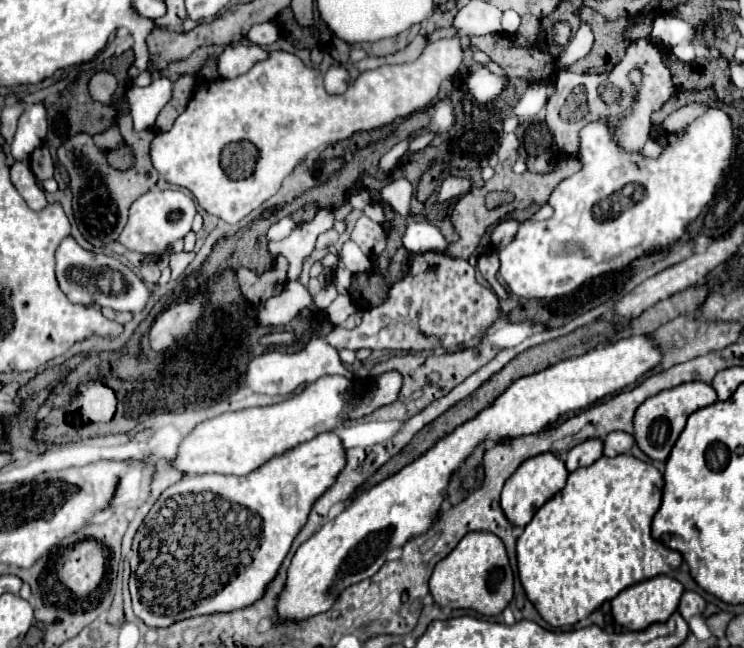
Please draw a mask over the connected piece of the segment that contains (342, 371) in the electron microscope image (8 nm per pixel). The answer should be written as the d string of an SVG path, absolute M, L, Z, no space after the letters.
M312 337L308 341L308 345L304 347L304 351L300 353L282 353L282 351L268 351L256 359L250 361L248 371L244 375L244 383L254 389L256 393L266 393L266 395L290 395L292 391L296 391L302 385L310 385L320 377L326 375L342 375L346 379L354 379L354 373L348 371L344 367L344 363L340 361L338 353L330 349L330 345L320 339L320 337Z

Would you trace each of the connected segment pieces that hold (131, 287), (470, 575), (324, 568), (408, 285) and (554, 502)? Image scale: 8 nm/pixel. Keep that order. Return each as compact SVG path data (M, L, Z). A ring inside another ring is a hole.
M72 235L62 239L62 243L56 249L56 279L64 295L72 303L80 303L80 305L98 303L102 307L106 305L116 311L138 313L146 307L146 301L150 297L150 289L126 265L122 265L114 257L108 257L102 253L90 253L82 249ZM78 253L80 253L80 259L78 259Z
M468 533L454 547L454 551L444 557L430 577L430 593L436 595L440 607L452 609L472 609L482 615L498 615L512 601L514 573L508 563L504 543L492 533Z
M628 337L620 339L616 343L604 345L600 349L592 349L580 357L572 357L566 361L560 361L544 371L538 371L534 375L522 377L514 381L488 409L484 409L476 419L460 425L454 429L454 433L440 439L432 449L428 449L422 457L400 469L396 475L384 479L376 487L360 493L342 513L338 513L332 521L328 521L318 533L314 533L306 543L298 547L298 551L292 557L292 563L286 573L286 583L278 595L276 601L276 619L280 623L302 623L312 619L314 615L326 613L332 609L332 605L340 599L340 593L348 589L350 585L356 585L368 577L372 577L382 563L386 561L386 553L398 545L404 545L408 539L422 535L430 529L432 517L438 511L440 503L444 501L442 493L448 487L450 475L462 465L462 461L474 451L474 447L480 441L498 441L502 437L522 437L530 433L540 433L544 427L554 423L560 415L584 409L590 403L596 403L598 399L604 399L618 389L634 383L640 375L644 375L648 369L656 367L660 363L660 349L648 339L648 337Z
M434 251L428 253L416 253L410 261L408 261L408 273L404 279L396 281L390 291L388 291L388 301L380 307L374 307L370 311L364 313L360 325L352 331L336 325L332 333L326 335L326 341L336 349L416 349L416 351L424 351L424 349L454 349L474 337L480 337L484 333L484 329L496 321L498 317L498 297L476 283L474 279L474 267L464 261L464 259L452 259L448 255L440 255Z
M628 453L612 459L600 457L590 467L580 467L570 473L566 487L536 511L516 543L518 575L528 599L548 625L574 625L596 611L602 603L614 599L622 589L674 571L674 551L650 535L652 519L662 505L662 489L664 477L654 465Z

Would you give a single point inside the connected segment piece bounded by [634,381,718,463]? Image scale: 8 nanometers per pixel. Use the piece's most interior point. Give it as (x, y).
(659, 421)

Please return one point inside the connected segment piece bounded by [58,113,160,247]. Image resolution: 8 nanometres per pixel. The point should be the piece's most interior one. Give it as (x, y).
(101, 195)

